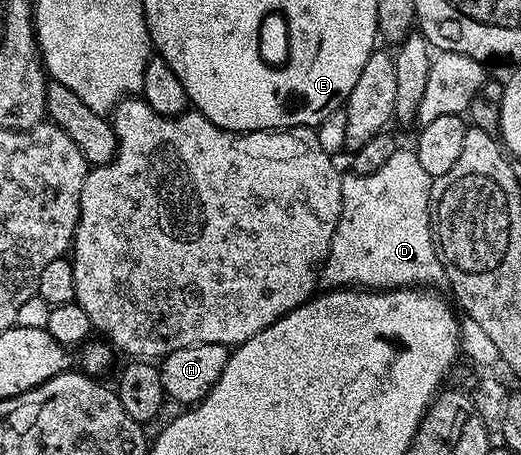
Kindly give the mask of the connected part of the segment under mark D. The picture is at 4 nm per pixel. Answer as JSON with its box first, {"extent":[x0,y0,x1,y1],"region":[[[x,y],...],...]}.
{"extent":[320,148,447,290],"region":[[[400,148],[371,174],[347,173],[342,179],[342,211],[332,236],[330,254],[320,271],[320,282],[326,288],[373,288],[392,290],[411,284],[429,284],[434,288],[447,285],[446,273],[438,259],[432,233],[432,180],[420,165],[413,149]]]}

